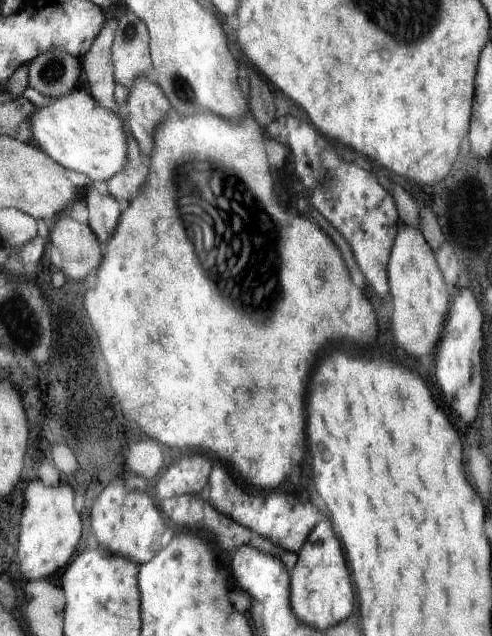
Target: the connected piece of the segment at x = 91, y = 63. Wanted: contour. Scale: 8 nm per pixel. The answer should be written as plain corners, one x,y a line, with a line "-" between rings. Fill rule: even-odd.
103,26
104,32
96,35
96,44
92,43
92,52
88,56
81,58
81,70
84,70
90,86
92,86
92,96
104,108
114,111
117,115
117,104
112,98
112,92
116,88
115,72
112,72
111,52
115,33
112,28

